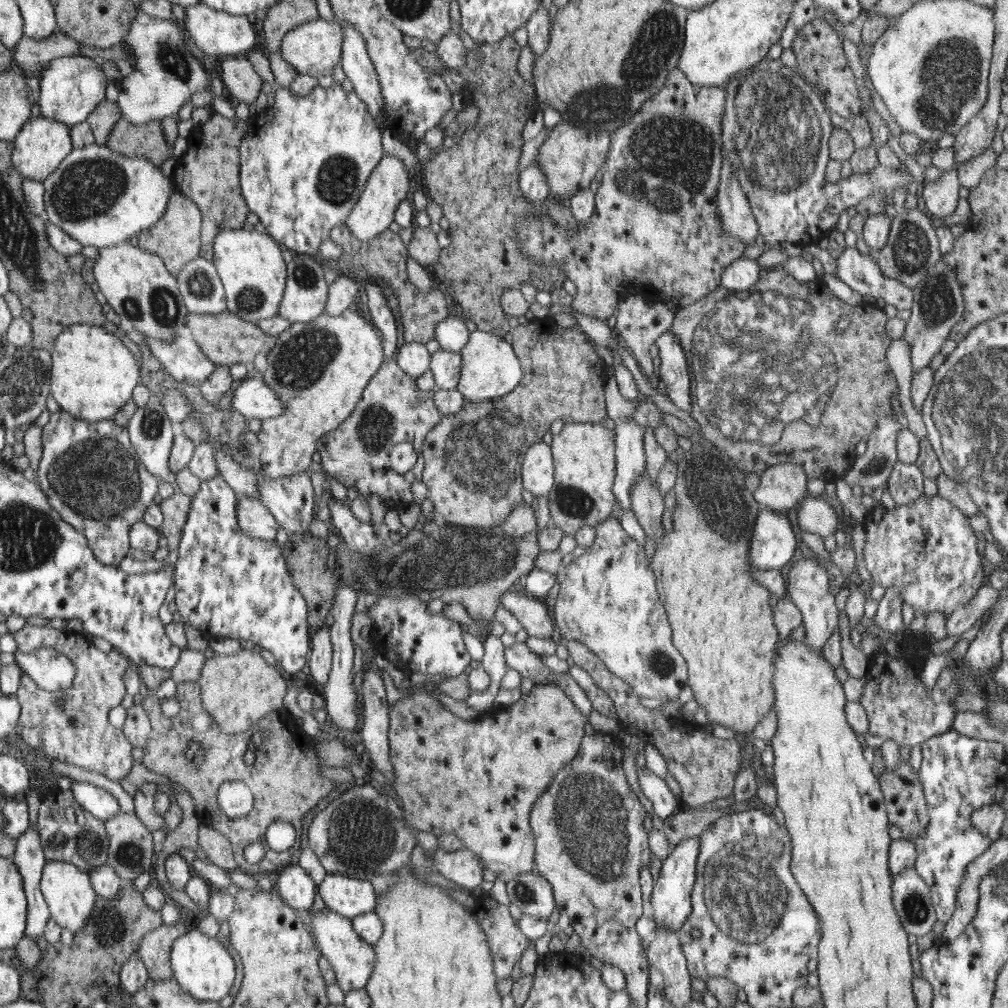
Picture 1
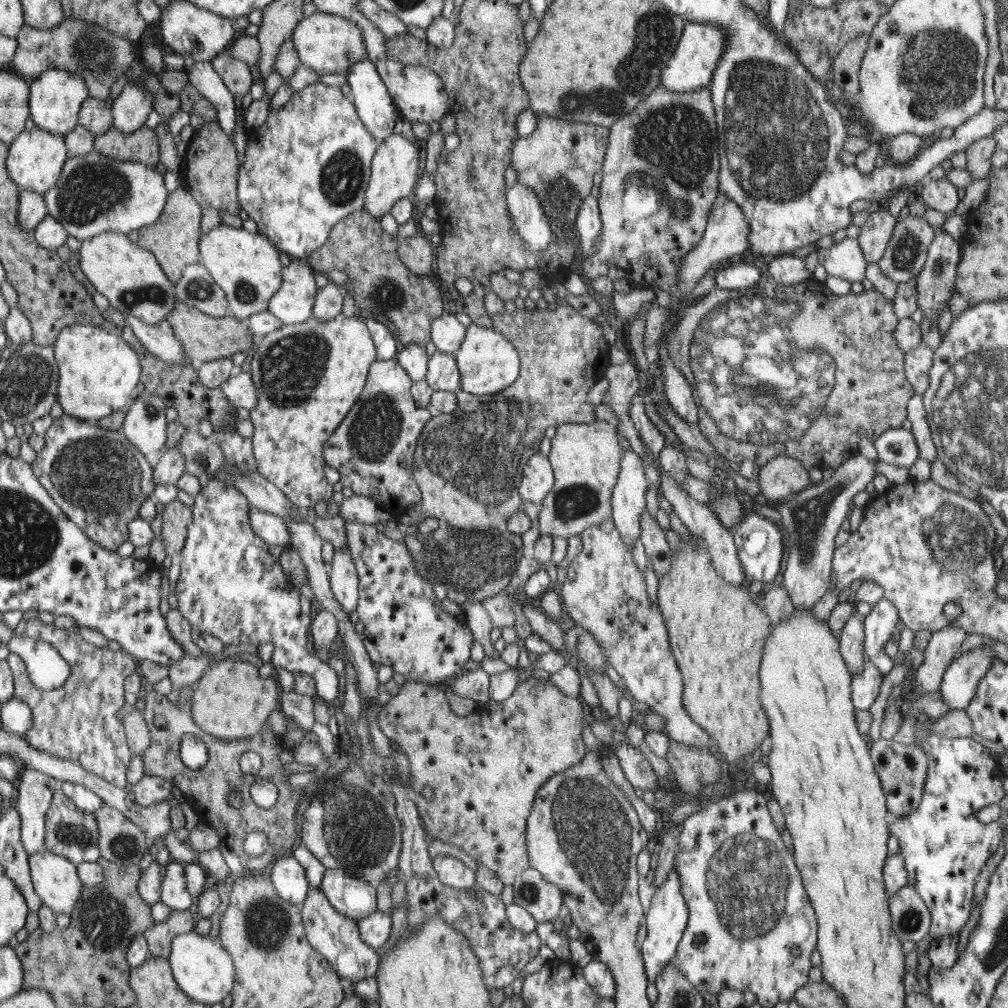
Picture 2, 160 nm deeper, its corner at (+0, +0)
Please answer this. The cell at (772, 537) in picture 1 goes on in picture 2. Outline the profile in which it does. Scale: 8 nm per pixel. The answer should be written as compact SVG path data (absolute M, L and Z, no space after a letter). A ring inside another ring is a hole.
M750 512L740 522L739 528L733 530L733 539L745 574L746 584L756 580L765 583L778 576L780 566L782 566L782 556L784 556L783 538L782 529L776 523L756 512Z

